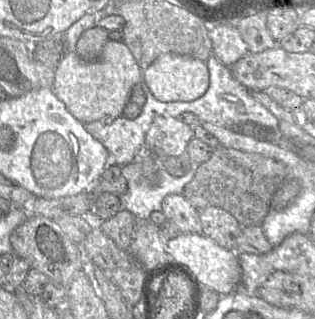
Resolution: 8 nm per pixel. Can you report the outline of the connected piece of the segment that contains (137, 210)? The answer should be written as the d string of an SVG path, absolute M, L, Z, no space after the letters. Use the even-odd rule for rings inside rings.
M137 162L121 166L121 173L128 184L127 192L119 196L121 208L131 212L137 219L149 219L152 212L162 210L162 201L167 195L183 194L198 165L192 162L191 169L180 177L171 176L159 165L159 182L156 185L143 177Z

